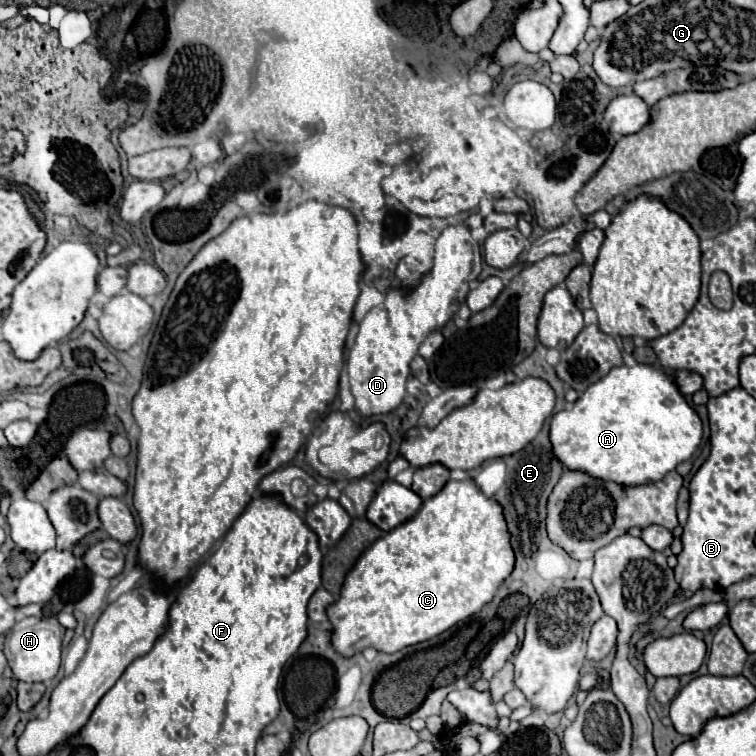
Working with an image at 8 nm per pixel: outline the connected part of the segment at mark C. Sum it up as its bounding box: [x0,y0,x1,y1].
[327,478,515,658]

